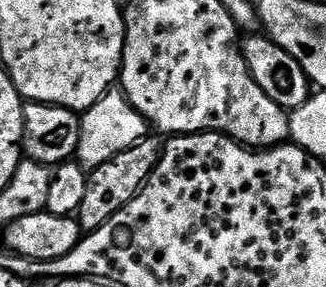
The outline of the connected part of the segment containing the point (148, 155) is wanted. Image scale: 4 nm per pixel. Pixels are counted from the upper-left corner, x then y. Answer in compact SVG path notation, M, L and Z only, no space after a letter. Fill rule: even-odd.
M145 136L142 141L136 142L127 150L113 156L108 162L88 172L85 196L77 214L79 226L84 234L97 231L97 227L109 223L109 219L113 219L113 215L117 215L117 211L121 211L121 207L125 207L125 203L132 201L141 191L141 187L159 162L161 141L158 141L160 140L158 136L155 137Z

